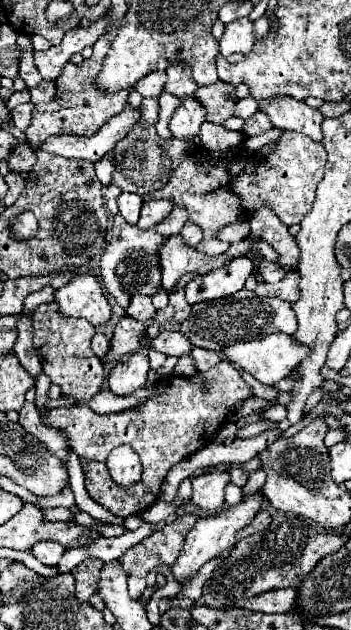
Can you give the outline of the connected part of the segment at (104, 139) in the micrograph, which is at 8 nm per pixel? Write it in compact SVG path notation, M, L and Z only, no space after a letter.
M125 108L121 114L117 114L113 120L109 120L101 130L89 138L81 136L53 136L45 140L37 150L33 152L47 152L47 154L57 154L63 158L83 158L89 162L101 160L115 144L131 130L131 126L139 120L139 108Z

